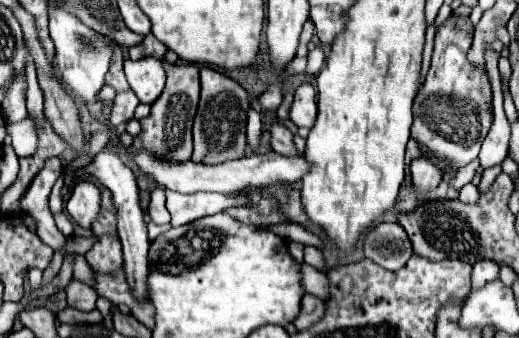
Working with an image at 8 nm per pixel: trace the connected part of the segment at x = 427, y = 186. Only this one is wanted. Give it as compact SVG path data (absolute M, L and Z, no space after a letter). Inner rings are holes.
M432 157L414 159L410 163L410 171L412 171L412 181L420 193L430 193L442 179L442 169Z

